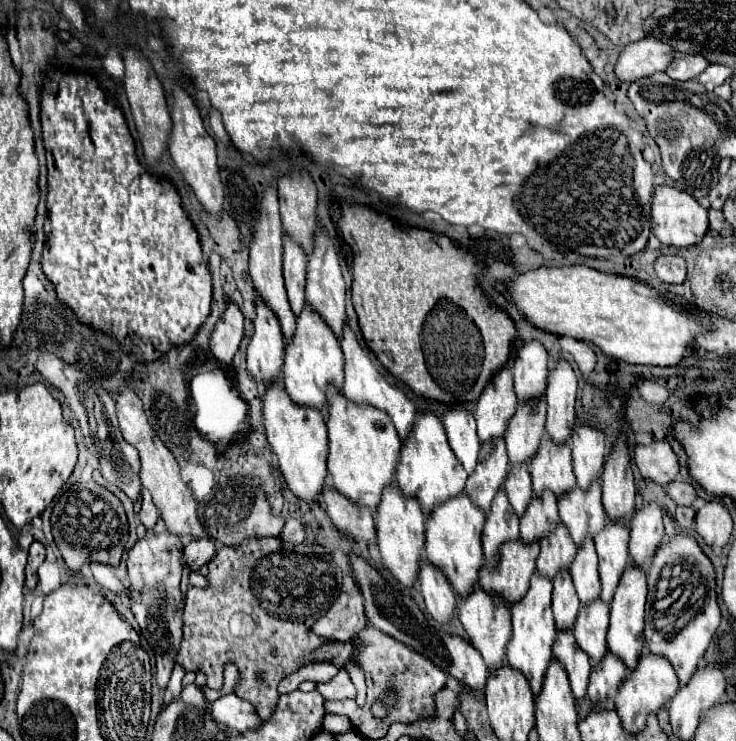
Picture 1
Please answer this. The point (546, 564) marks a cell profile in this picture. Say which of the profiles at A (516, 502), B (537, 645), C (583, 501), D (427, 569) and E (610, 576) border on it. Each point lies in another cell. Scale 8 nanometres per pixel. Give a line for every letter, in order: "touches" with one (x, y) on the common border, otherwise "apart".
A: apart
B: touches (543, 576)
C: touches (569, 535)
D: apart
E: apart

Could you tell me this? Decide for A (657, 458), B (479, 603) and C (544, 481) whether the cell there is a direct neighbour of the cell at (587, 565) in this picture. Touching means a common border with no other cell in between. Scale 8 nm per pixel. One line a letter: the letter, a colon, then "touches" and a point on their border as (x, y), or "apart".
A: apart
B: apart
C: apart

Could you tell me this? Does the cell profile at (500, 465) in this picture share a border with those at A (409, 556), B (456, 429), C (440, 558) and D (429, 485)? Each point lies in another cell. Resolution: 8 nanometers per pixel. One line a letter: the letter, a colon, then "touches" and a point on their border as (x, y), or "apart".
A: apart
B: touches (474, 469)
C: touches (474, 503)
D: touches (465, 483)

